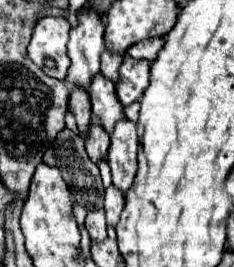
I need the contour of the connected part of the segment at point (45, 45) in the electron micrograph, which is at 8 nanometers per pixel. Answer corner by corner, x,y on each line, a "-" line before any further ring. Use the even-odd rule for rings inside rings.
45,16
37,22
31,42
29,42
29,58
47,74
57,80
63,80
69,70
69,22
65,18

